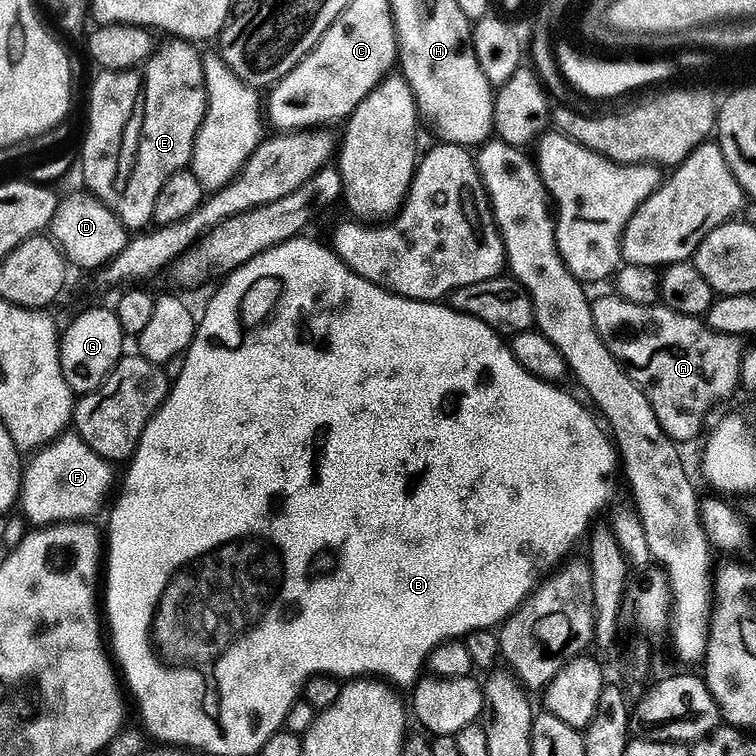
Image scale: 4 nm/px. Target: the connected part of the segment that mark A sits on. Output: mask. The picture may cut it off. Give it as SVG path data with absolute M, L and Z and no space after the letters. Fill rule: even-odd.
M611 295L593 303L596 333L606 342L610 354L614 354L617 362L626 369L628 377L644 391L646 398L650 398L650 406L654 406L654 414L658 422L662 422L662 430L666 430L669 438L680 446L685 446L691 440L699 441L705 431L708 411L715 404L730 399L740 388L740 367L746 351L745 341L739 336L715 332L703 319L678 314L656 304L635 304L621 300L619 295Z

